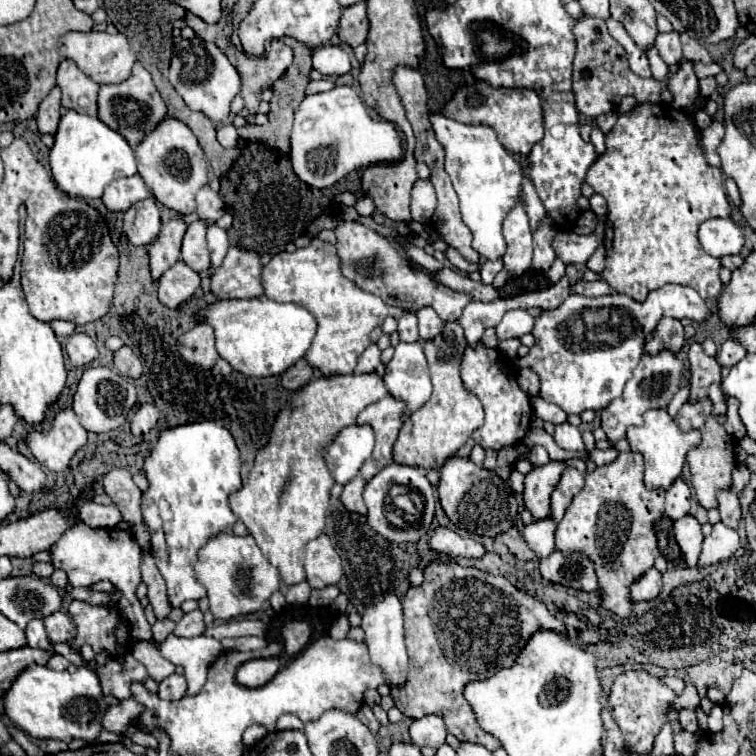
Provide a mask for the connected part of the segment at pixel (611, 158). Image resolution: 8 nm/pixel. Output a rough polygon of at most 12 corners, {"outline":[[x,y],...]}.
{"outline":[[639,104],[585,182],[601,278],[645,300],[723,290],[701,222],[731,218],[691,116]]}

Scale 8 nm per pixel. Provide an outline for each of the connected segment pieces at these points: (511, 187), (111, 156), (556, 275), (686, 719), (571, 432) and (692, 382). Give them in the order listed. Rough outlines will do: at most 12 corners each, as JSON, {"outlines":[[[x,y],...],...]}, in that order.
{"outlines":[[[431,114],[473,248],[507,250],[523,170],[489,126]],[[69,110],[49,154],[69,196],[101,198],[137,174],[133,148],[99,118]],[[557,258],[547,272],[549,284],[565,276],[565,264]],[[681,710],[679,724],[683,730],[697,730],[695,710]],[[557,425],[553,437],[563,450],[583,452],[585,444],[576,427]],[[701,344],[689,346],[689,400],[709,398],[727,412],[721,366]]]}

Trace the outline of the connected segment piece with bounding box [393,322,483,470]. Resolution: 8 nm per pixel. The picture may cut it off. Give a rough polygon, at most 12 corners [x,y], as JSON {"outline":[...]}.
{"outline":[[457,322],[425,342],[433,394],[403,422],[397,464],[439,470],[483,424],[459,378]]}

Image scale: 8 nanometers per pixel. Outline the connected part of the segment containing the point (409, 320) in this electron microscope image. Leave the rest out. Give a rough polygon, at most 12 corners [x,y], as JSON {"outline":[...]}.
{"outline":[[405,312],[399,318],[401,342],[419,340],[417,316]]}

